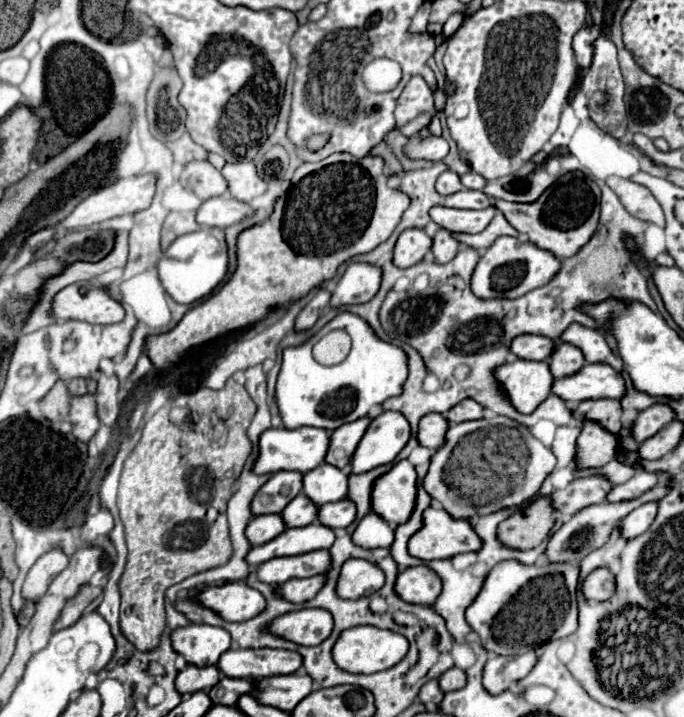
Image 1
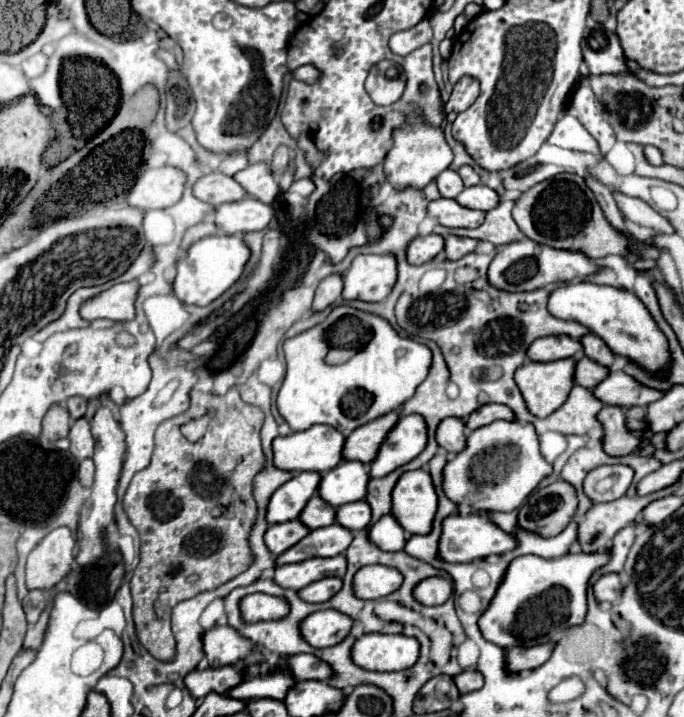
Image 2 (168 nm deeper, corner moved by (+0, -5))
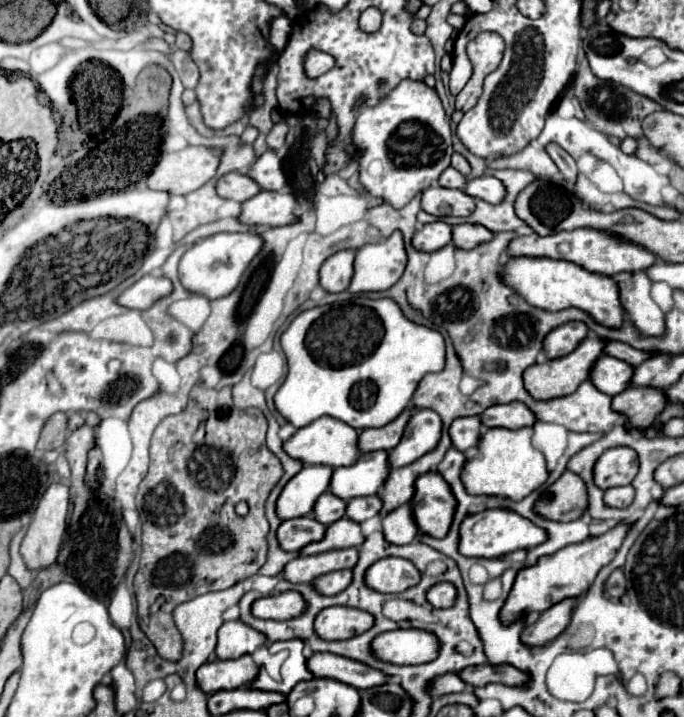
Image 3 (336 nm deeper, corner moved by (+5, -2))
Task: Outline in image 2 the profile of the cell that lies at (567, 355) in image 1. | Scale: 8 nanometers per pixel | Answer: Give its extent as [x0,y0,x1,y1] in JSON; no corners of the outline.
[576,356,608,388]

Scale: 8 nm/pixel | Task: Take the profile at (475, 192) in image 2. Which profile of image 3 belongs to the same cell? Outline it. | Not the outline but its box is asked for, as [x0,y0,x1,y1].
[465,175,507,205]

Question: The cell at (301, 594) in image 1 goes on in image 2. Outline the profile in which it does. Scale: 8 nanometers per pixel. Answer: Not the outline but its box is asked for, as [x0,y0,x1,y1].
[298,578,342,602]

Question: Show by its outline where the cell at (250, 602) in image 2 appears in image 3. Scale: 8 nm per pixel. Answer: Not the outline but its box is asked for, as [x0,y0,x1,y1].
[253,591,307,619]

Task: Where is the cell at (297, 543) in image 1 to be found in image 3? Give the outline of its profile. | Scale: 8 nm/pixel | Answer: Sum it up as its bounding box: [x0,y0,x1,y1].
[301,517,363,555]

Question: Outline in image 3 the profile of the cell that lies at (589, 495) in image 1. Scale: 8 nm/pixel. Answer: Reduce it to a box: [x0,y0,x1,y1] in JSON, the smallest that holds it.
[595,447,639,491]

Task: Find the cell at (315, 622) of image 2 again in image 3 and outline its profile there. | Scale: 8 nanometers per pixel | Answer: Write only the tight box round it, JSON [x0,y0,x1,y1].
[315,607,373,641]

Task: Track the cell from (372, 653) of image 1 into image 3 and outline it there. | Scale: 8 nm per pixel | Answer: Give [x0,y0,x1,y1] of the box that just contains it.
[373,629,441,665]

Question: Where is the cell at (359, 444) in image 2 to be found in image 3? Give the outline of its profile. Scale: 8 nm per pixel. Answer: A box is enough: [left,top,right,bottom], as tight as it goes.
[359,409,411,453]

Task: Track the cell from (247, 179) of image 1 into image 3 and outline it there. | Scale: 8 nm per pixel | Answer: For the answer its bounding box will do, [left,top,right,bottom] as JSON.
[249,149,287,191]

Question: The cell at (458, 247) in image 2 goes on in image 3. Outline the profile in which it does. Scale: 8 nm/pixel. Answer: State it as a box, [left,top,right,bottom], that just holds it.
[453,223,495,249]

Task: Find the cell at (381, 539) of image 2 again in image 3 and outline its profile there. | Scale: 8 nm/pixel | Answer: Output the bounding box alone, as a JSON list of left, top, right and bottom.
[383,503,419,545]

